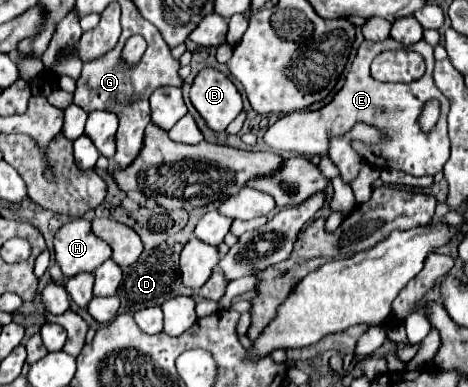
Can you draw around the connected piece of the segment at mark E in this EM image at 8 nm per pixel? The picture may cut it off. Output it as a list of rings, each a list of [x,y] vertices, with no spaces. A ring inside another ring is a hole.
[[[387,38],[383,42],[363,40],[357,50],[357,56],[351,64],[351,70],[345,78],[345,84],[335,94],[335,98],[317,112],[291,112],[291,114],[279,118],[265,132],[267,146],[271,146],[279,152],[297,152],[301,156],[321,156],[323,158],[329,154],[331,136],[345,136],[355,122],[369,122],[377,128],[393,130],[393,138],[389,138],[389,142],[385,142],[383,146],[365,146],[363,142],[351,142],[353,150],[357,154],[361,154],[361,158],[367,164],[371,164],[379,170],[395,168],[395,170],[401,170],[411,176],[427,176],[427,174],[435,176],[437,172],[441,172],[443,164],[449,158],[449,136],[447,136],[449,100],[445,98],[445,94],[441,94],[441,90],[433,82],[433,64],[435,64],[433,46],[429,46],[425,40],[419,40],[417,44],[411,46],[411,50],[423,54],[425,62],[427,62],[427,70],[425,70],[423,78],[419,78],[417,82],[409,82],[409,84],[377,82],[369,70],[375,56],[379,56],[383,50],[397,50],[399,46],[401,44],[395,42],[393,38]],[[431,98],[437,98],[441,102],[441,122],[437,122],[435,130],[425,134],[417,126],[417,114],[421,112],[421,106]]]

